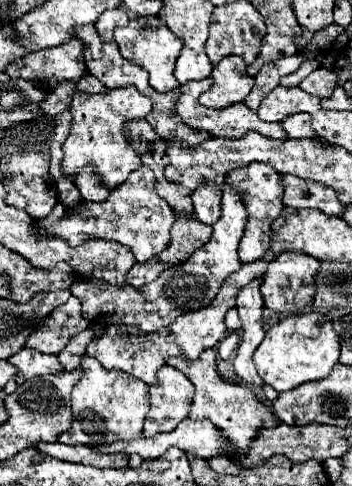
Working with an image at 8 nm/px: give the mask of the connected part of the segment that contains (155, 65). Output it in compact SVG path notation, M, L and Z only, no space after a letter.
M133 16L131 22L123 28L115 28L115 40L119 44L121 56L131 60L133 64L139 64L149 72L149 84L157 92L169 92L179 86L179 82L173 76L175 60L183 48L183 40L179 40L159 16Z

